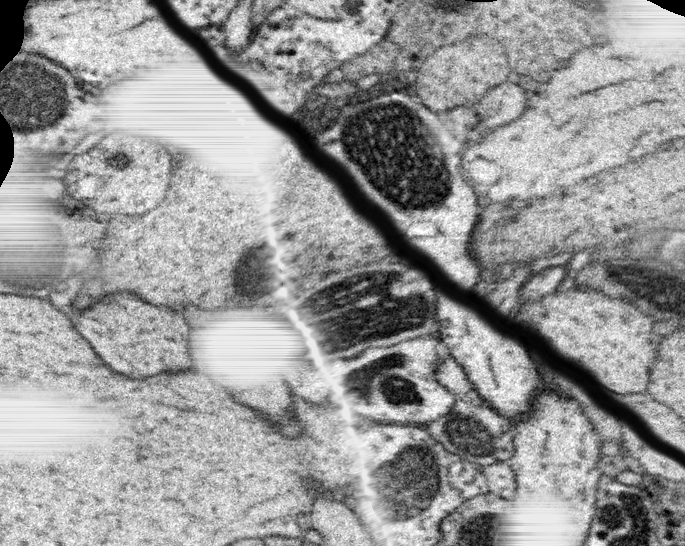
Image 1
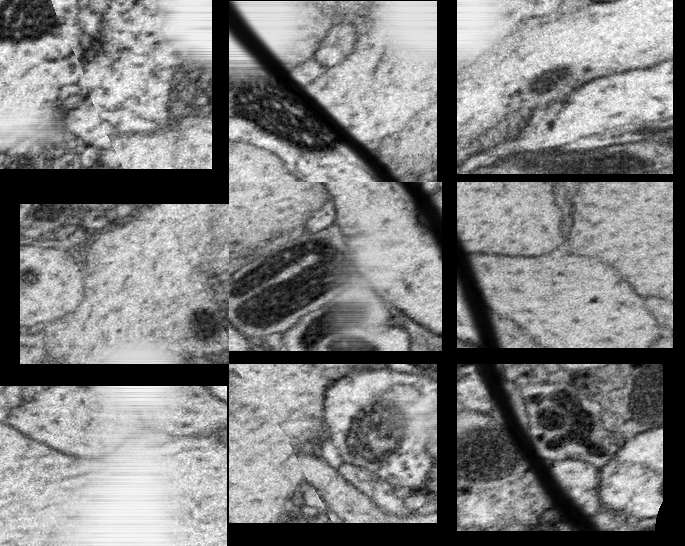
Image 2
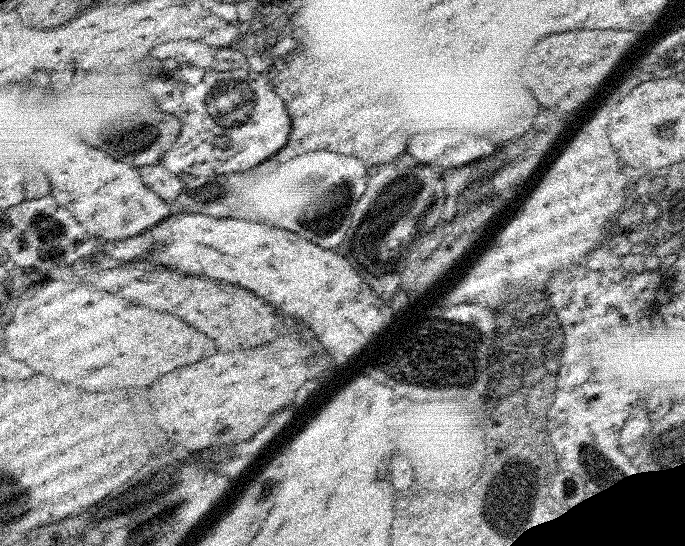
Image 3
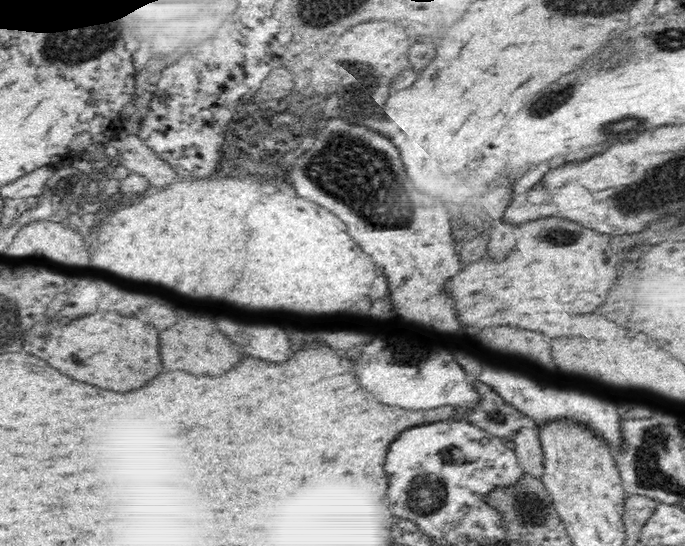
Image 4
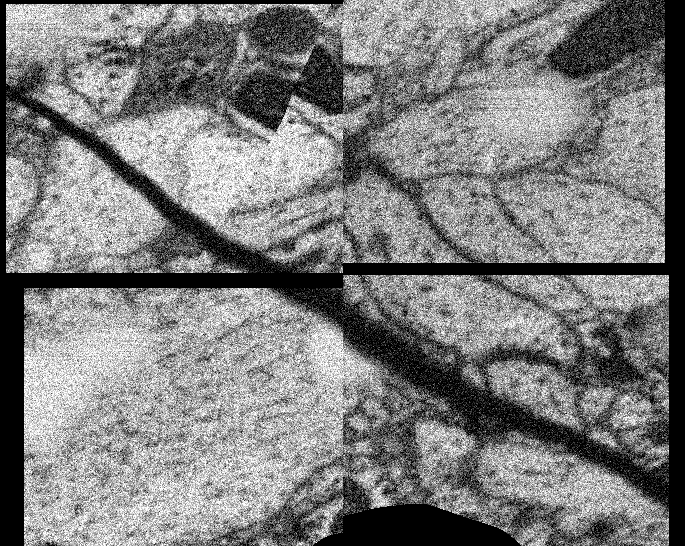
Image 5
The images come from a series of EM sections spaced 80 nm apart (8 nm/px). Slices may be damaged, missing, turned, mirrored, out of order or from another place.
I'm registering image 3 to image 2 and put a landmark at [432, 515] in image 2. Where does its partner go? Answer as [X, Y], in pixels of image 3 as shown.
[144, 57]

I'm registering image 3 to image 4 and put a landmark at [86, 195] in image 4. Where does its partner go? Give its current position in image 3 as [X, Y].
[656, 206]

